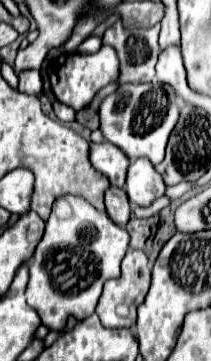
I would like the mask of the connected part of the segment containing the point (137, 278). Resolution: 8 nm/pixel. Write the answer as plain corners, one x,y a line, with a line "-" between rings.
129,250
121,262
121,276
117,280
109,280
103,286
103,294
101,294
97,310
95,310
101,318
101,324
107,328
131,328
131,326
135,326
135,318
137,318
135,310
145,300
149,286
151,286
151,266
149,266
147,256
143,256
143,252

